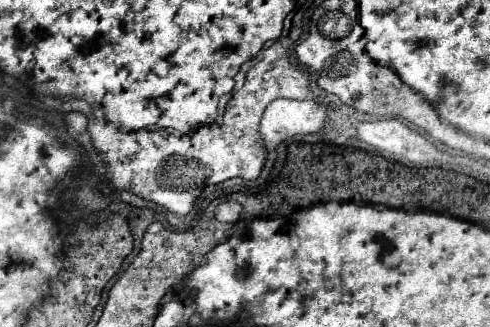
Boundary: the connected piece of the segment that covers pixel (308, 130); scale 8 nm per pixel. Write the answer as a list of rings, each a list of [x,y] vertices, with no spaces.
[[[273,100],[265,112],[263,112],[263,118],[261,118],[261,138],[263,142],[283,142],[291,136],[297,136],[297,134],[315,134],[323,128],[325,124],[325,112],[327,108],[313,102],[313,100]]]

